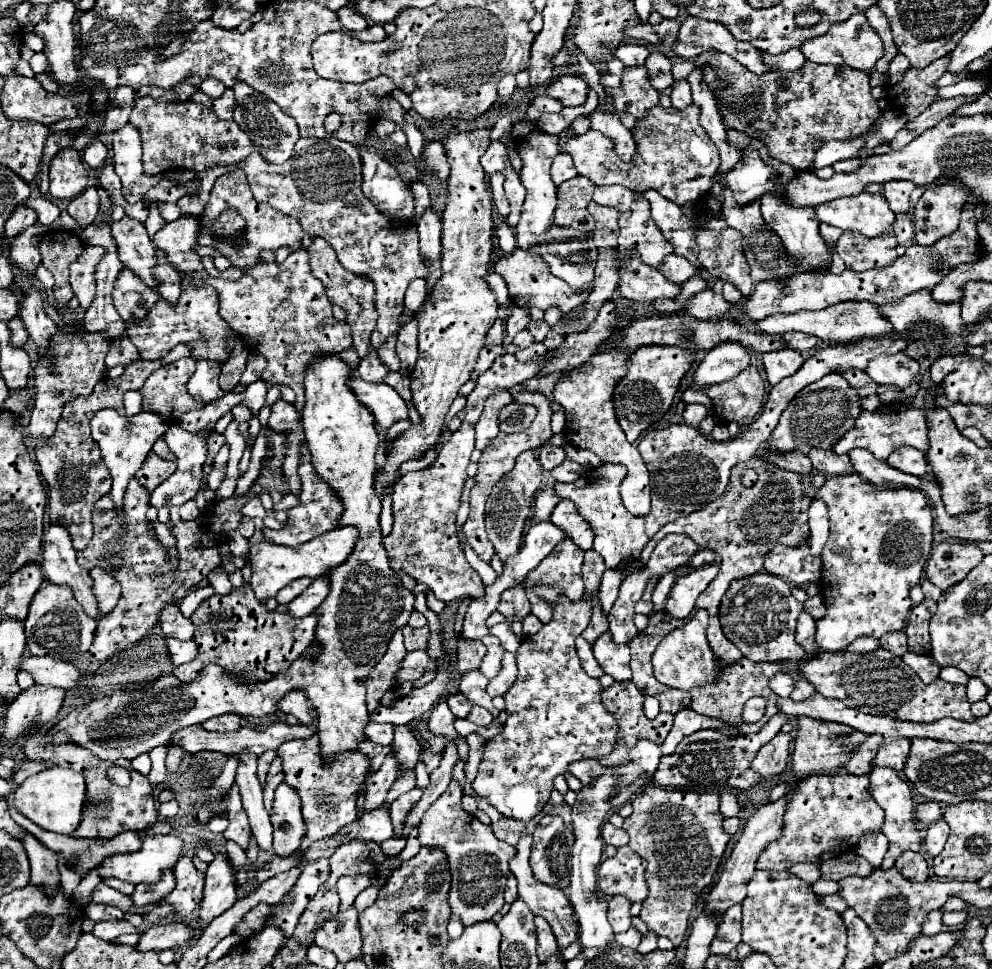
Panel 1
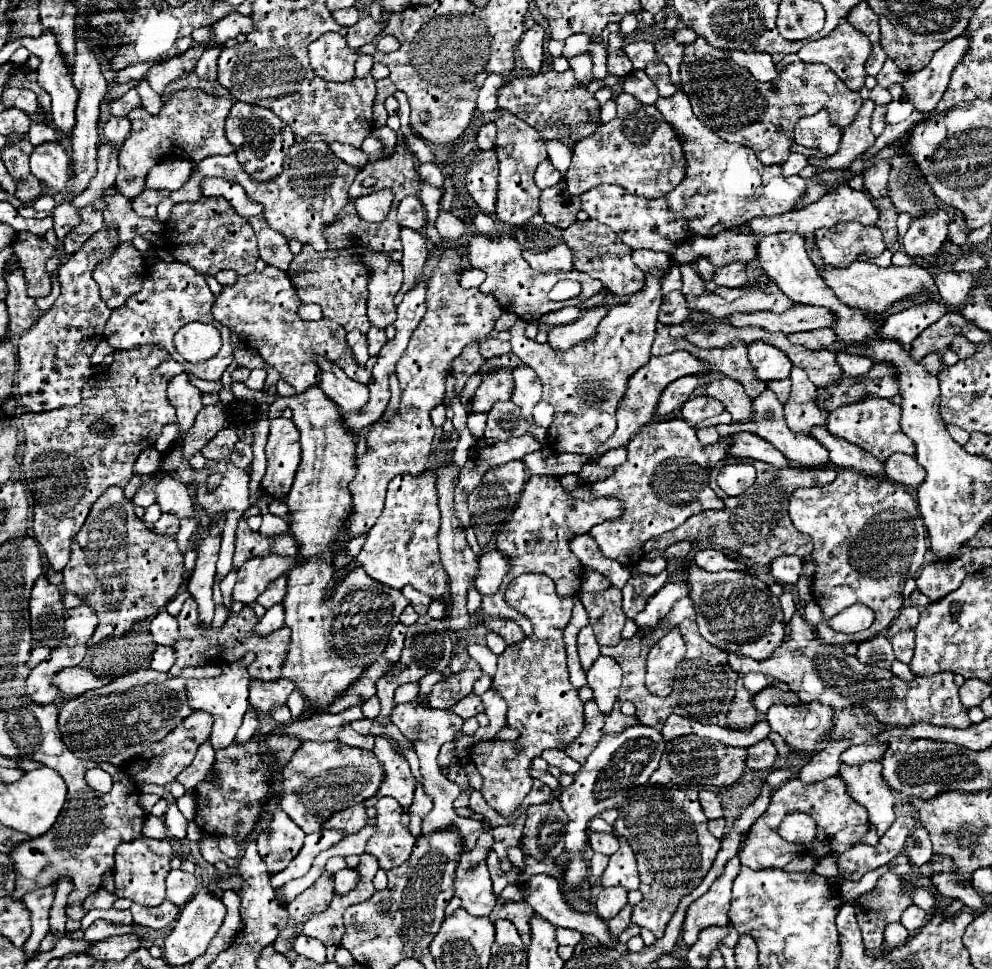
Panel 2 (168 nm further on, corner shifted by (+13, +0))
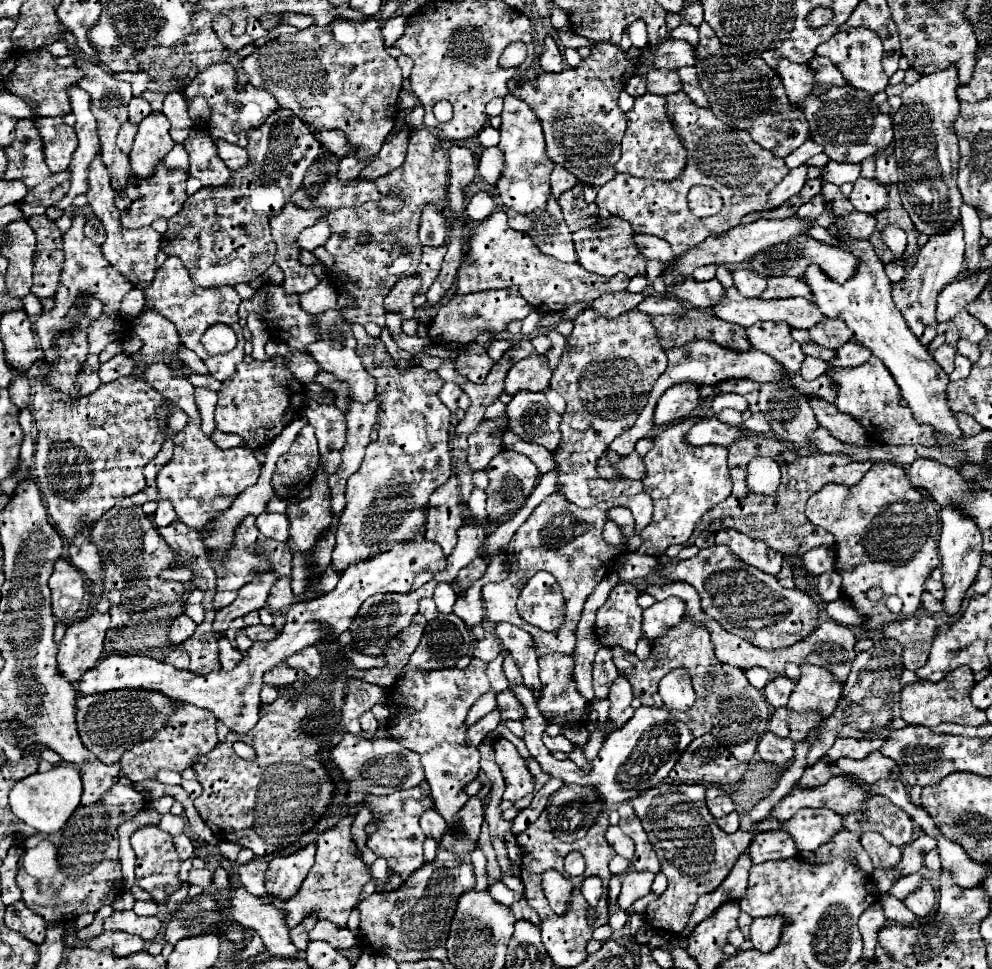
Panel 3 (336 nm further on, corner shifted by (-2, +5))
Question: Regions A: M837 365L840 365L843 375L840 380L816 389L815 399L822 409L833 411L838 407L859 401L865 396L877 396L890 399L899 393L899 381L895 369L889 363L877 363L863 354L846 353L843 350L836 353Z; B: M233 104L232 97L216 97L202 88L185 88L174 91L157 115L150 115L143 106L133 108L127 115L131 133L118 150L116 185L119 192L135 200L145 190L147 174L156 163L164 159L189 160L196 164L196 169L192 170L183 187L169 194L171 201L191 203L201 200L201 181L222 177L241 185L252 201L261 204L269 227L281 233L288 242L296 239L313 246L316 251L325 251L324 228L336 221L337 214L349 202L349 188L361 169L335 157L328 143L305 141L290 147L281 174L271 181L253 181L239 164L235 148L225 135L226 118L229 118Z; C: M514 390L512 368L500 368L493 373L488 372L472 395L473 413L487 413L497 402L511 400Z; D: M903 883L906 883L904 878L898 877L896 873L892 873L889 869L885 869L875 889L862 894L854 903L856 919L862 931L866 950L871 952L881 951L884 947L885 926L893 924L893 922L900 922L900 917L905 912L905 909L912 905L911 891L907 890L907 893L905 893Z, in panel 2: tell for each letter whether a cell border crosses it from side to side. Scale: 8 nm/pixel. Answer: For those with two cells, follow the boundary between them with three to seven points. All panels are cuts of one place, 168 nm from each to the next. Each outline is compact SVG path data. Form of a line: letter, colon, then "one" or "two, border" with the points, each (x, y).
A: two, border (874, 364), (863, 375), (843, 374)
B: two, border (234, 153), (212, 154), (202, 158), (196, 164)
C: one
D: one

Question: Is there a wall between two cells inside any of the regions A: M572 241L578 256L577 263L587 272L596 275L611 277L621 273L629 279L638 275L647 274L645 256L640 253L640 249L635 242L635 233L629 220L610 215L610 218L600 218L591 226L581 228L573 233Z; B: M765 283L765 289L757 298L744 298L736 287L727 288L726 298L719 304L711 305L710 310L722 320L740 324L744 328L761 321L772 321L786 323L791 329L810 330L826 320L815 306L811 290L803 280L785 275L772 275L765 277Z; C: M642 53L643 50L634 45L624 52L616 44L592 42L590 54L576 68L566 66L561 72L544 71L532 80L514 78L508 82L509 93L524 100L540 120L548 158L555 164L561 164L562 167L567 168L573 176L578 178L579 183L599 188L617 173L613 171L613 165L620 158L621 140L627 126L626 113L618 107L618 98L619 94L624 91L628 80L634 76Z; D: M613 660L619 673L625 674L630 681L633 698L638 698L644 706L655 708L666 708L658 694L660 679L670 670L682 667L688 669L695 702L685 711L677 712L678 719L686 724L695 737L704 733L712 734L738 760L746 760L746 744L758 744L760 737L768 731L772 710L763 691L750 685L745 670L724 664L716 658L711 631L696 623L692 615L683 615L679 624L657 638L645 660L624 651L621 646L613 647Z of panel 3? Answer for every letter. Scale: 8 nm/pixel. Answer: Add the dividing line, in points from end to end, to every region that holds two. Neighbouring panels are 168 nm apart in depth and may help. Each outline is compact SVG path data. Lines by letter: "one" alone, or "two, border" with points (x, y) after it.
A: one
B: two, border (758, 297), (767, 299), (801, 296), (813, 302)
C: one
D: one

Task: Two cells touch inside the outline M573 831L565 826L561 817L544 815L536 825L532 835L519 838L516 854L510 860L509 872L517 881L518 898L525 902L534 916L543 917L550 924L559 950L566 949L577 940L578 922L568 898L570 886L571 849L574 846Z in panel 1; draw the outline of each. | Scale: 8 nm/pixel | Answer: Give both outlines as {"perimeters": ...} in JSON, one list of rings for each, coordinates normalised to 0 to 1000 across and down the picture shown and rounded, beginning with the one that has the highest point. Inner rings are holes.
{"perimeters":[[[[548,841],[540,851],[533,893],[537,905],[567,921],[575,914],[576,876],[580,864],[566,843]]],[[[530,861],[523,865],[521,872],[519,872],[519,884],[514,888],[513,900],[517,901],[520,906],[522,927],[529,931],[529,934],[533,936],[538,945],[547,946],[547,949],[554,954],[564,980],[568,980],[582,970],[584,963],[583,951],[580,948],[579,938],[576,937],[573,922],[567,921],[566,917],[553,915],[553,913],[546,912],[538,907],[536,896],[533,893],[536,871],[536,862]]]]}

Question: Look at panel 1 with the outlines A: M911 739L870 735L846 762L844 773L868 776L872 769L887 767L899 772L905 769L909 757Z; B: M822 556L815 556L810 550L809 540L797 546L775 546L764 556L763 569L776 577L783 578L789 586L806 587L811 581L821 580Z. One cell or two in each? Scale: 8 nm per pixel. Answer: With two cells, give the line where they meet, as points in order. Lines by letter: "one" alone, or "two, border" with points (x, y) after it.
A: two, border (885, 738), (873, 756), (874, 766)
B: one

